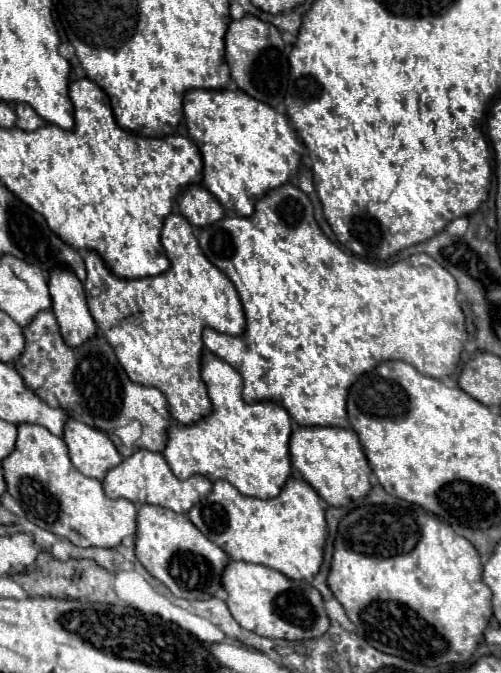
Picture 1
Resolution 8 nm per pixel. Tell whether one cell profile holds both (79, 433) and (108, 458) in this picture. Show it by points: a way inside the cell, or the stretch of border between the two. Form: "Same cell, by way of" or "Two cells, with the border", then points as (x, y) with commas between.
Same cell, by way of (90, 437), (111, 456)

